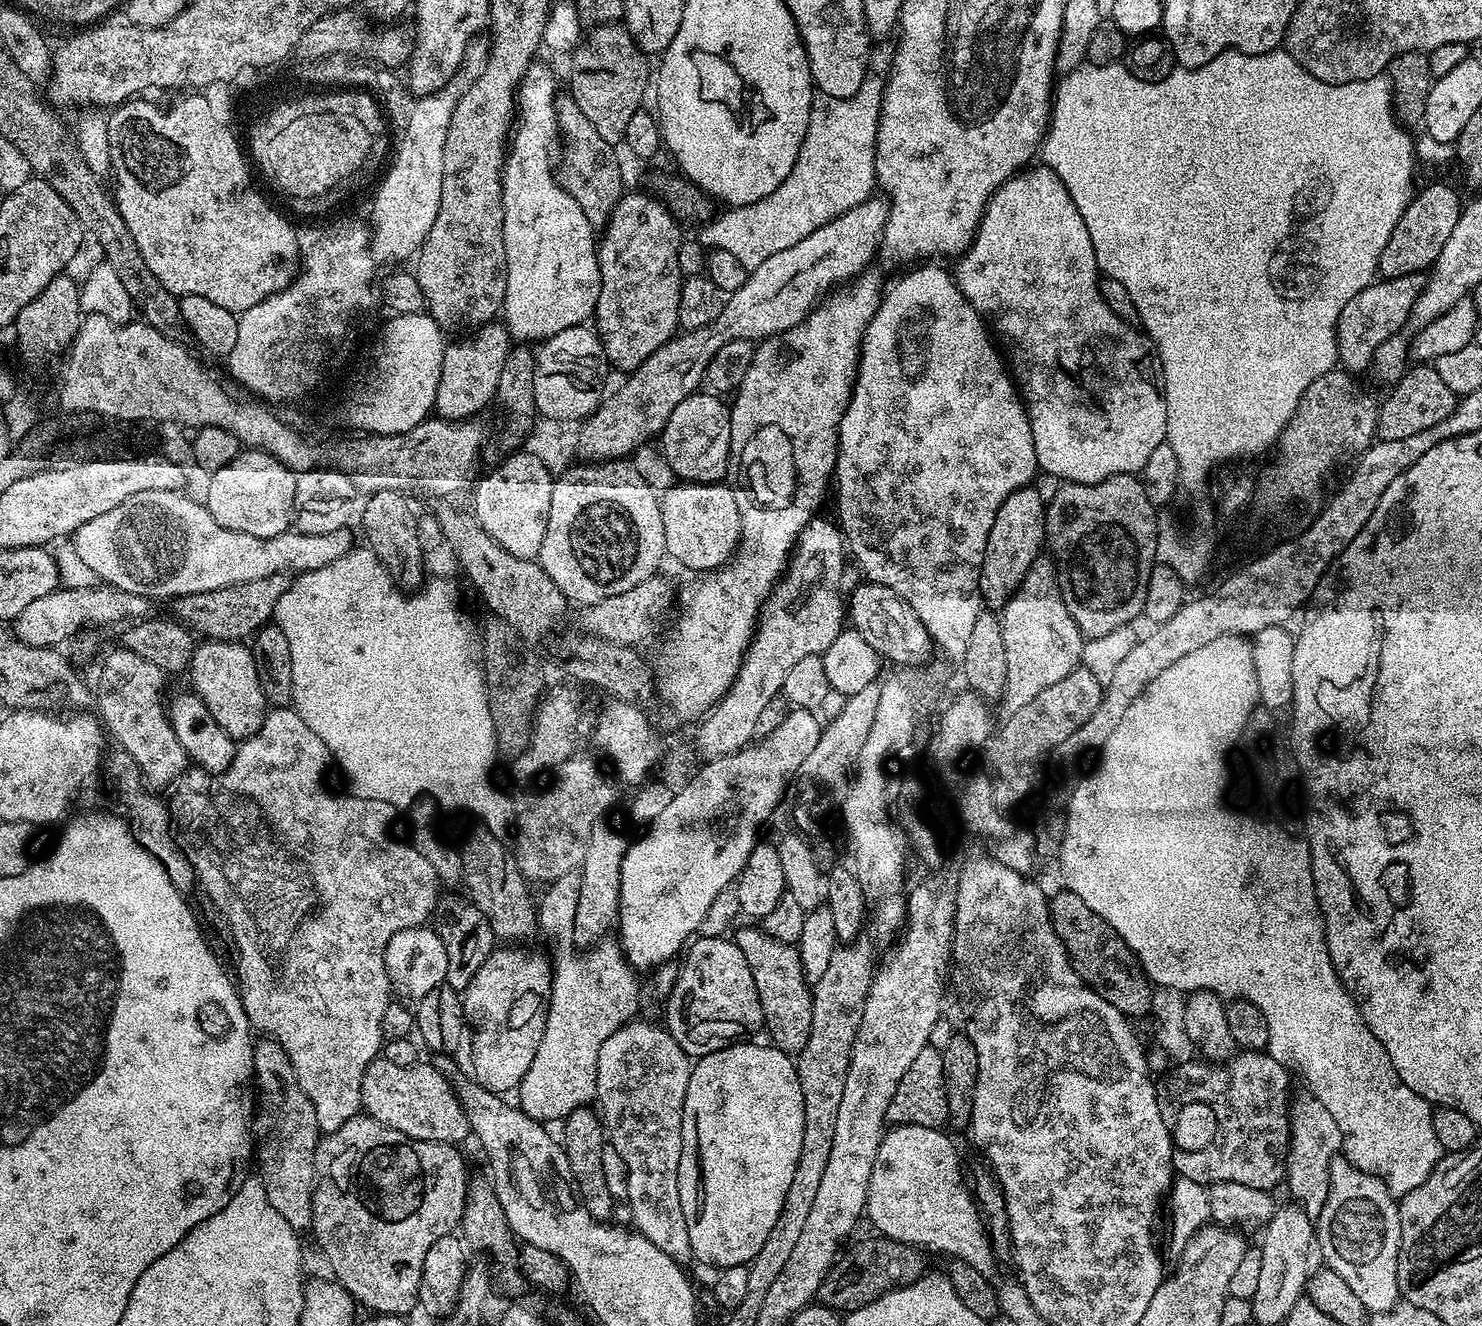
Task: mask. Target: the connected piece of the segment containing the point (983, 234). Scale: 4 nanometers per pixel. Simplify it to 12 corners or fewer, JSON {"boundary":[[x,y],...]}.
{"boundary":[[1058,174],[990,198],[954,279],[1012,355],[1039,471],[1143,473],[1160,357]]}

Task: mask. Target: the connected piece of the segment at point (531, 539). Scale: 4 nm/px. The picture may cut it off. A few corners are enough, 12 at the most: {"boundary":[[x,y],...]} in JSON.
{"boundary":[[516,450],[482,476],[472,515],[502,550],[536,560],[553,473]]}

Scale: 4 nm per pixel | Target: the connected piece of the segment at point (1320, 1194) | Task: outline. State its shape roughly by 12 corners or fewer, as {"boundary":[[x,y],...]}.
{"boundary":[[1310,1094],[1293,1099],[1286,1185],[1319,1216],[1328,1167],[1344,1147],[1338,1122]]}

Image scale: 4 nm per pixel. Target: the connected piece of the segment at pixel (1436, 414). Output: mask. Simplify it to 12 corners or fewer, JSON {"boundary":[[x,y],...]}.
{"boundary":[[1420,362],[1379,401],[1376,435],[1410,438],[1438,426],[1457,397]]}

